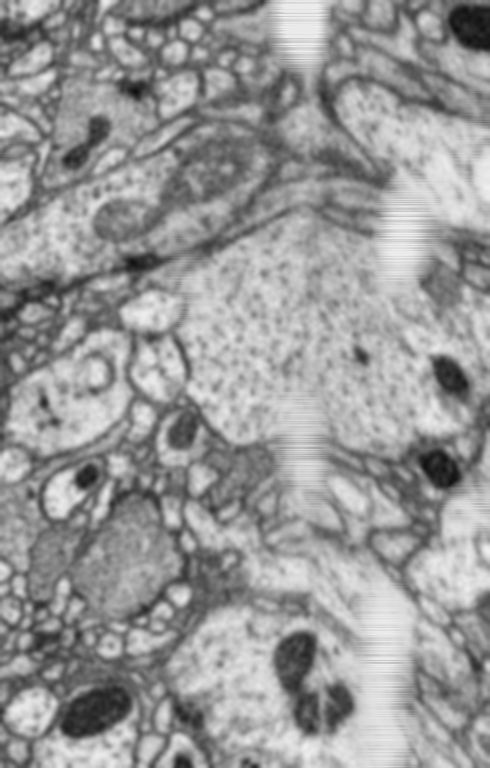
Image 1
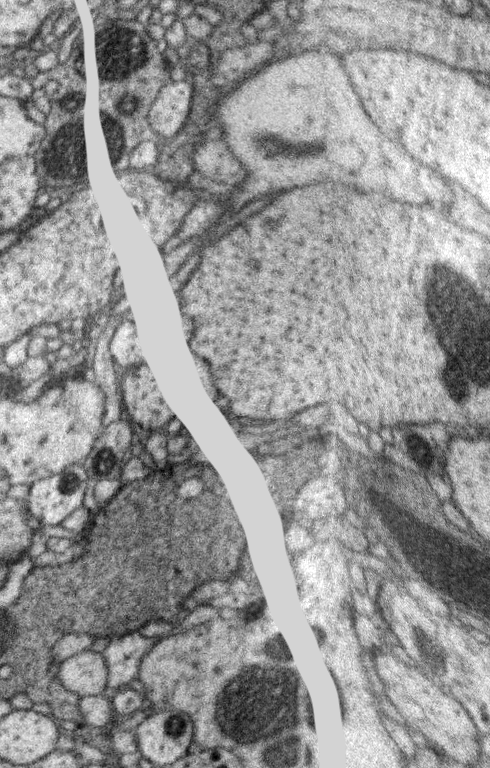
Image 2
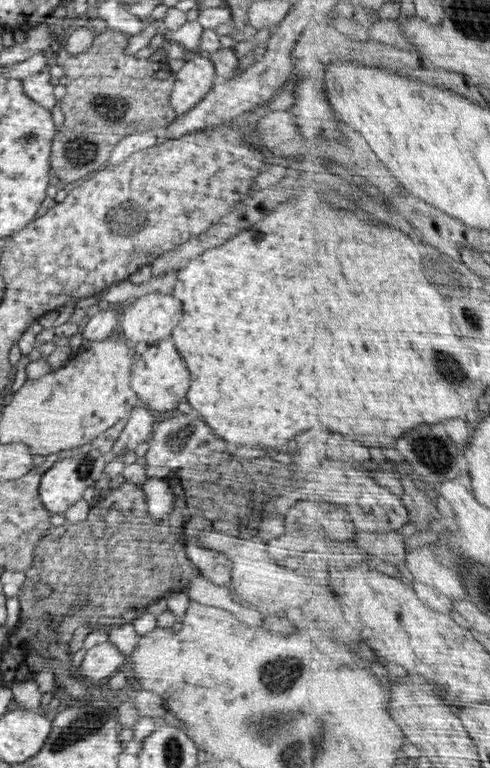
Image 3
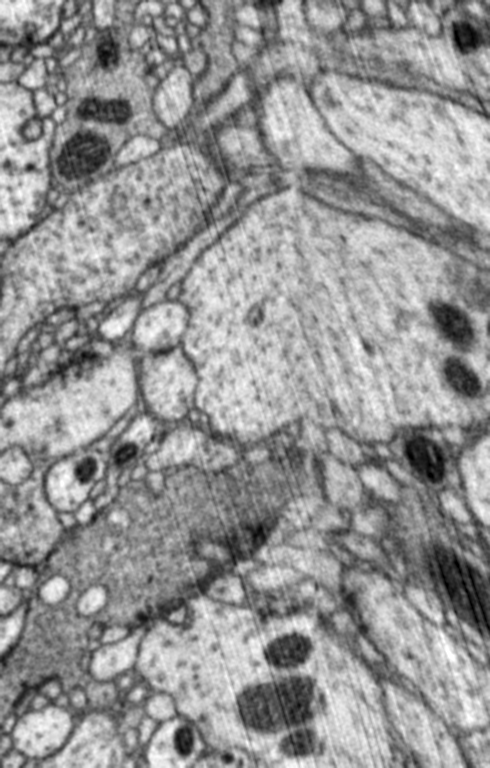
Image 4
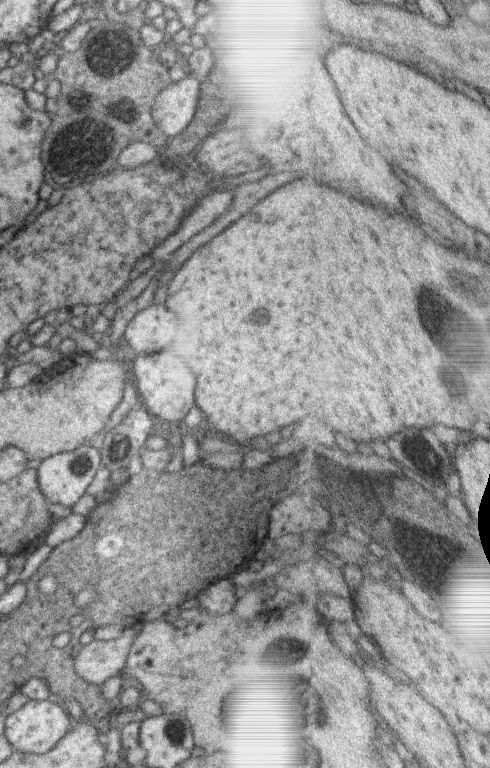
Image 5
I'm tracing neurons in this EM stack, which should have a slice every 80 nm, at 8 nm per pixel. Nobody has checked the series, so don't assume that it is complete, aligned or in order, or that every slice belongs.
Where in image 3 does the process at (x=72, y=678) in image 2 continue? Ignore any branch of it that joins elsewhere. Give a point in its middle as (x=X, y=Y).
(x=99, y=664)

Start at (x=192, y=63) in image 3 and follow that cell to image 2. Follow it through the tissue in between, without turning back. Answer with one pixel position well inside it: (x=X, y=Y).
(x=170, y=109)

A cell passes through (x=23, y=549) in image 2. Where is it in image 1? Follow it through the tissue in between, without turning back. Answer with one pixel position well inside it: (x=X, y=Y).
(x=7, y=519)

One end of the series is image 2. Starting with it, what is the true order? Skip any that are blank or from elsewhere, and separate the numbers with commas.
2, 5, 4, 3, 1

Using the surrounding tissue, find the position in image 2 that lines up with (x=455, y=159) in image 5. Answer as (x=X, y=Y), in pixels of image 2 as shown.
(x=475, y=151)

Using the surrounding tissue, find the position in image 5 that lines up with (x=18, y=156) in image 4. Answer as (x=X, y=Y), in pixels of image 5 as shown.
(x=9, y=151)

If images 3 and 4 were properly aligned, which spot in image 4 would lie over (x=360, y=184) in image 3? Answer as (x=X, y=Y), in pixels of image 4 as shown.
(x=352, y=191)

